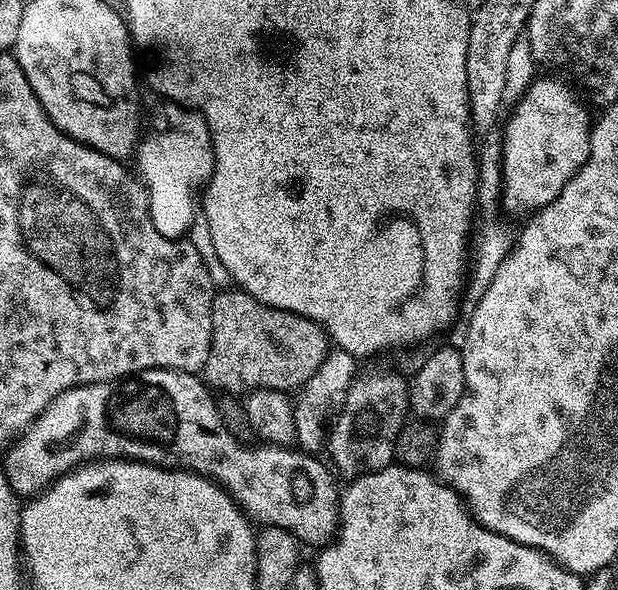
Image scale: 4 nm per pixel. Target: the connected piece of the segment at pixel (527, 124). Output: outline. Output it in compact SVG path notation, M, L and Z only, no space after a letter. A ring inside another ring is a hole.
M535 77L522 97L513 103L511 110L514 111L506 122L506 135L500 138L505 201L527 206L530 212L556 200L564 184L576 176L590 155L592 117L586 111L587 103L581 97L578 99L574 95L575 87L570 86L558 78Z

